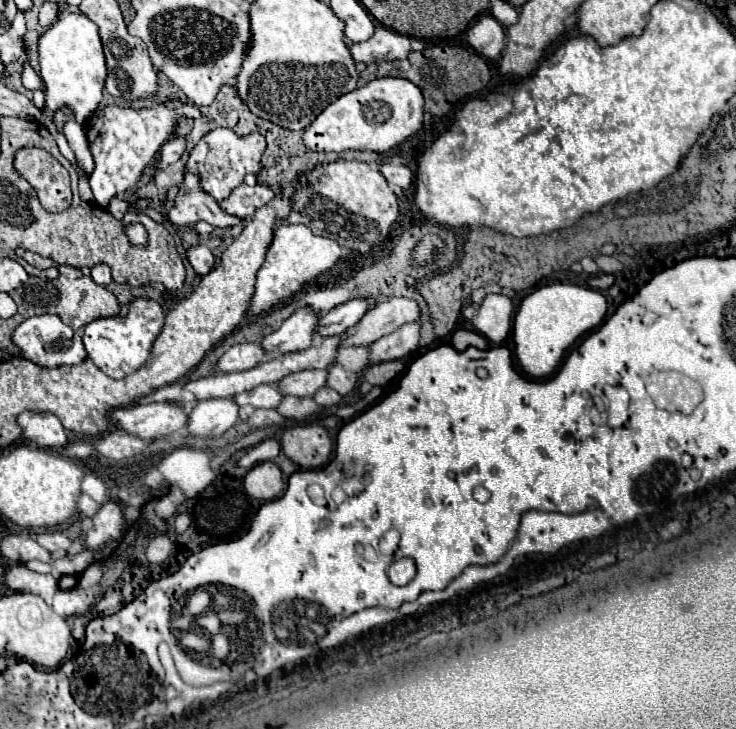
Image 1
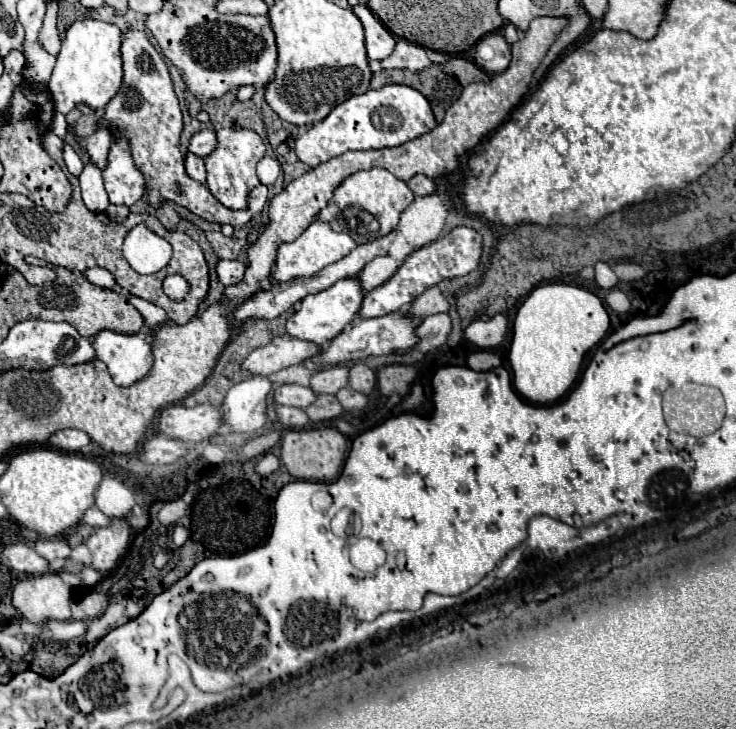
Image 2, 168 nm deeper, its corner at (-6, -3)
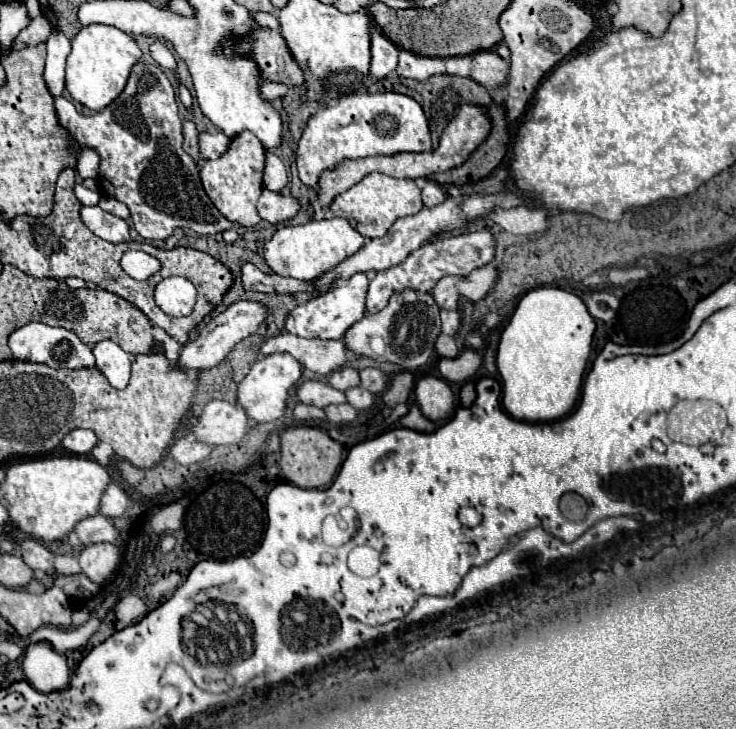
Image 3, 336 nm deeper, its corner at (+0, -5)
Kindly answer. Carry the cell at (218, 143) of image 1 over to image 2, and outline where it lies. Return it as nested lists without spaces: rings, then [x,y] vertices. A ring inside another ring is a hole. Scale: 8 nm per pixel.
[[[219,129],[217,147],[205,159],[207,181],[213,197],[219,199],[229,209],[243,209],[247,205],[247,193],[259,185],[259,179],[255,175],[255,165],[263,157],[265,157],[265,143],[257,133],[247,129],[239,129],[239,131]]]

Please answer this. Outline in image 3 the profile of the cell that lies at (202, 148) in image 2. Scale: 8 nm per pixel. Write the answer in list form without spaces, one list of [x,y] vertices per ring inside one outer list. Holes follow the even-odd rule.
[[[215,131],[215,133],[201,133],[199,135],[199,147],[201,147],[201,157],[203,159],[217,159],[221,157],[227,147],[229,147],[231,139],[221,133],[221,131]]]

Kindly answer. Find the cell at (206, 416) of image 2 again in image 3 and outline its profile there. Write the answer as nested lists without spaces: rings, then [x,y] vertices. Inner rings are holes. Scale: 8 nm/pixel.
[[[209,401],[191,433],[207,445],[235,445],[245,439],[249,429],[251,421],[241,405]]]

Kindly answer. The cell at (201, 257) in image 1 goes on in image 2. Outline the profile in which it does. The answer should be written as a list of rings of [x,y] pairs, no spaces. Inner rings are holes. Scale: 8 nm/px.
[[[219,259],[217,265],[217,275],[219,275],[219,281],[223,285],[231,285],[231,283],[239,283],[243,279],[243,273],[245,273],[245,263],[243,261],[227,261],[227,259]]]

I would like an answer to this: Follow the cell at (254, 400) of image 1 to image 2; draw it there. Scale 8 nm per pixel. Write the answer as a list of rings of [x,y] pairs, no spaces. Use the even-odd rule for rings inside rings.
[[[281,385],[273,391],[273,401],[277,405],[289,405],[289,407],[299,407],[305,409],[315,401],[315,393],[309,387],[301,385]]]

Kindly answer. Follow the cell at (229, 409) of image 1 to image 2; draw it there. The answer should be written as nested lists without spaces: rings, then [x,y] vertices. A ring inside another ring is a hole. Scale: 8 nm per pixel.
[[[257,375],[233,385],[219,407],[223,413],[223,425],[233,433],[259,431],[267,421],[265,403],[269,391],[269,379]]]

